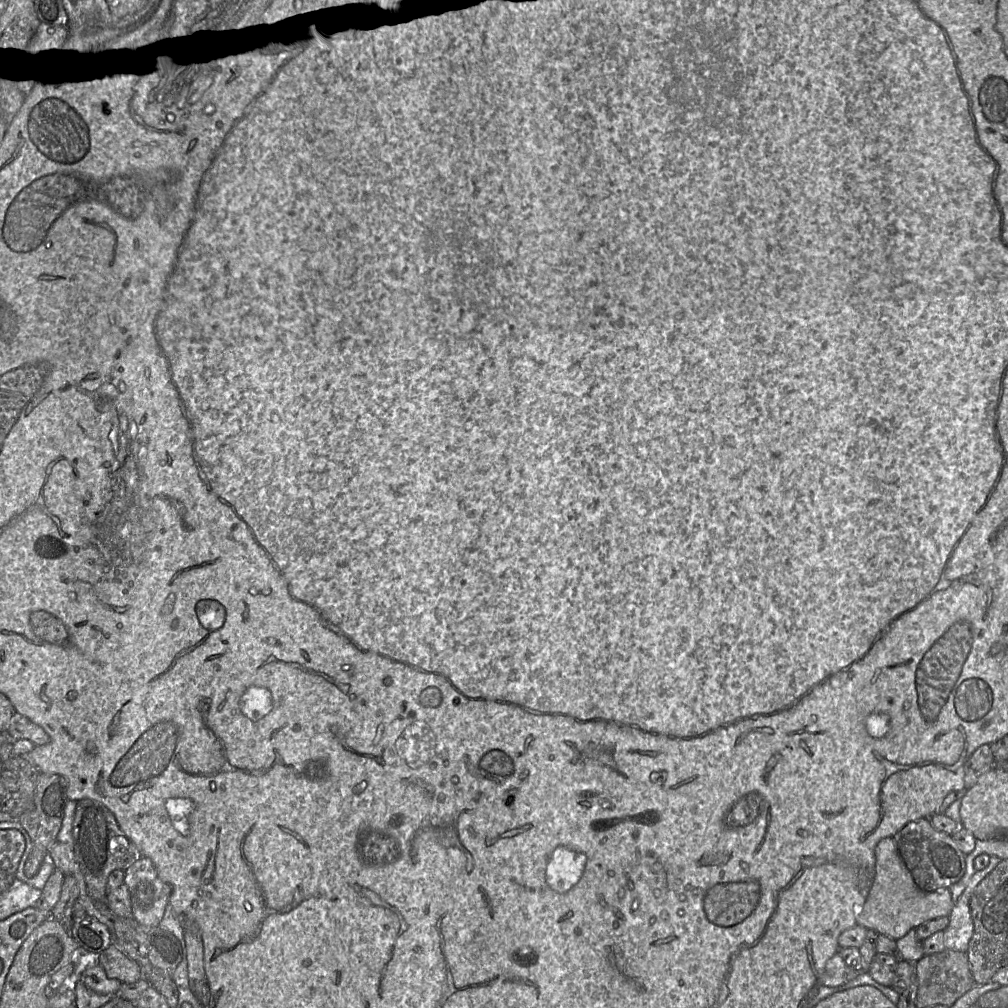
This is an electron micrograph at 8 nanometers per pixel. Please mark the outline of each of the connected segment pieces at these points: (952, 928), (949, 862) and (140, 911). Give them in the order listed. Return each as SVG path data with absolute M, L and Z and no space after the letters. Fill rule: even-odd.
M990 856L990 862L983 870L976 871L967 887L954 902L949 915L949 924L944 930L945 948L960 952L967 952L970 939L974 933L974 924L970 911L970 899L979 883L999 864L1001 859Z
M928 818L909 822L893 838L901 858L920 889L931 892L950 888L963 877L966 870L965 855L952 836L935 829Z
M141 856L124 874L124 884L131 896L132 918L141 925L157 927L169 904L171 886L159 878L147 857Z

